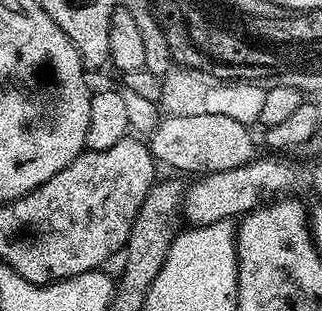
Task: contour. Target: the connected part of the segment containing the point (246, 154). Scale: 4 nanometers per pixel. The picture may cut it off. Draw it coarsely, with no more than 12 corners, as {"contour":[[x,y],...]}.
{"contour":[[166,115],[149,134],[159,166],[205,175],[255,160],[247,126]]}

